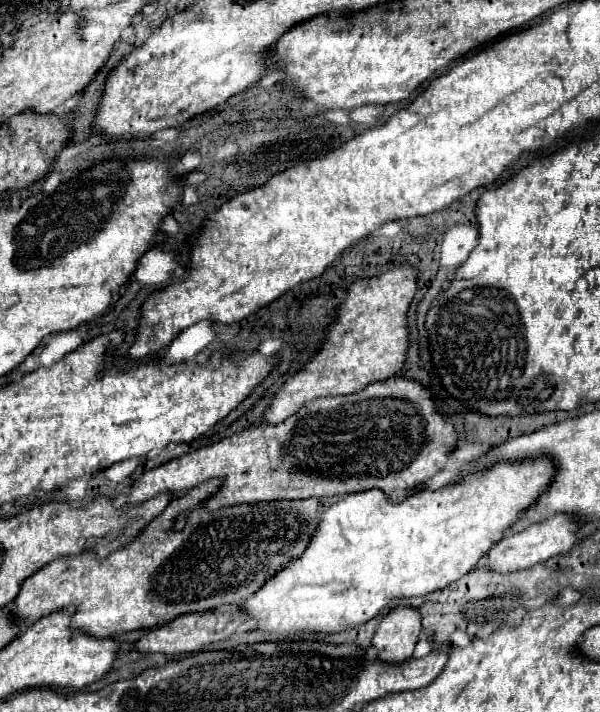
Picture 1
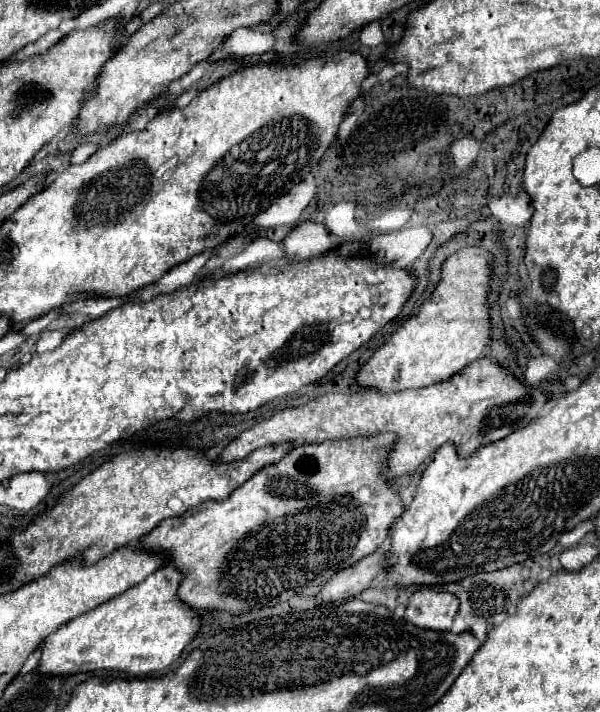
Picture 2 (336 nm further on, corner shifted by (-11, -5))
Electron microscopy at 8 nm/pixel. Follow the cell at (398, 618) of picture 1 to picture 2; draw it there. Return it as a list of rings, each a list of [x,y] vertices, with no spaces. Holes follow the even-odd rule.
[[[421,588],[409,598],[405,620],[419,628],[447,632],[451,630],[457,610],[459,598],[455,594],[435,588]]]

